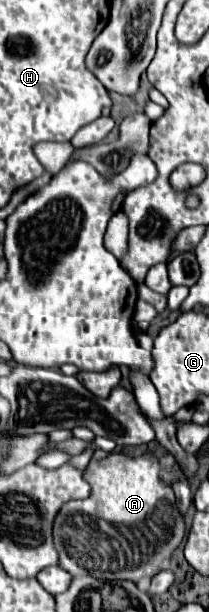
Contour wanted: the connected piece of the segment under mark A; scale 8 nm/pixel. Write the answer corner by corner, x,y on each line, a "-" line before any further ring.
111,452
103,460
89,462
85,478
91,484
91,496
87,500
67,502
53,528
55,546
59,552
59,566
73,576
83,576
85,572
101,580
131,580
153,578
171,560
173,552
179,548
187,534
185,516
181,514
173,490
161,480
161,456
147,452
139,458
129,458
121,452

